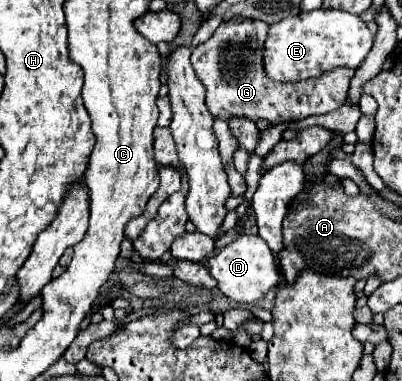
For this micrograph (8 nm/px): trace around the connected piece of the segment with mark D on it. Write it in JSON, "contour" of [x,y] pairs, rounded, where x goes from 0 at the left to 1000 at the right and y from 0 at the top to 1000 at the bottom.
{"contour":[[[597,617],[582,638],[562,643],[537,675],[522,680],[522,722],[542,738],[542,759],[587,795],[637,801],[667,764],[697,748],[697,706],[687,701],[682,664],[667,638],[642,617]]]}

